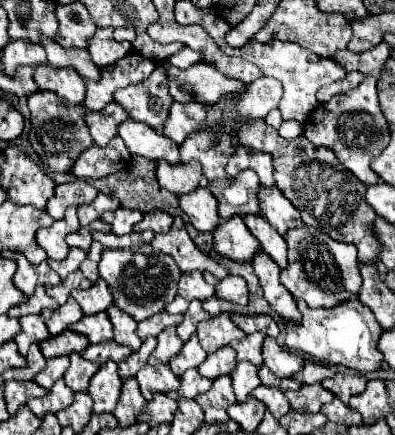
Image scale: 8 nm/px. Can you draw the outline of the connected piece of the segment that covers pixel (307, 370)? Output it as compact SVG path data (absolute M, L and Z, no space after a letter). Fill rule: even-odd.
M306 362L304 370L300 370L300 374L294 374L294 378L302 384L320 384L326 378L332 378L334 374L336 370L330 366L316 366L314 362Z

